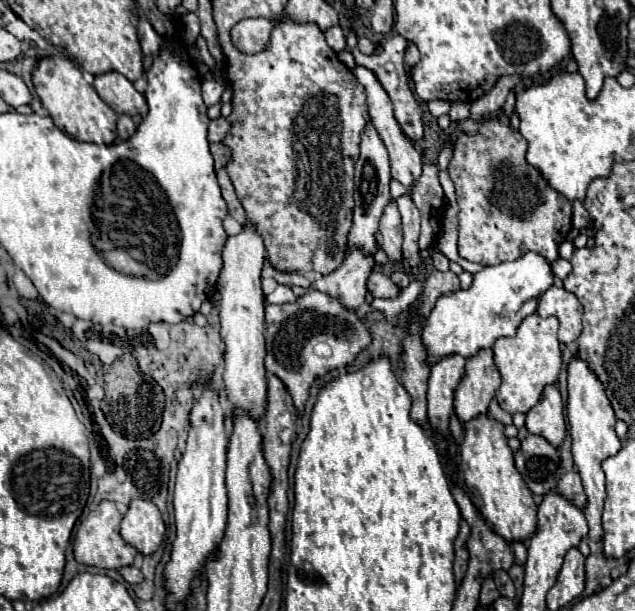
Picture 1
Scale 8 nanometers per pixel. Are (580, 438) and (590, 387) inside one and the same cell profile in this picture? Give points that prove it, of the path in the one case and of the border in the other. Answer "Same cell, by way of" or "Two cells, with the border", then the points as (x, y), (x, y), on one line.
Same cell, by way of (596, 416)

